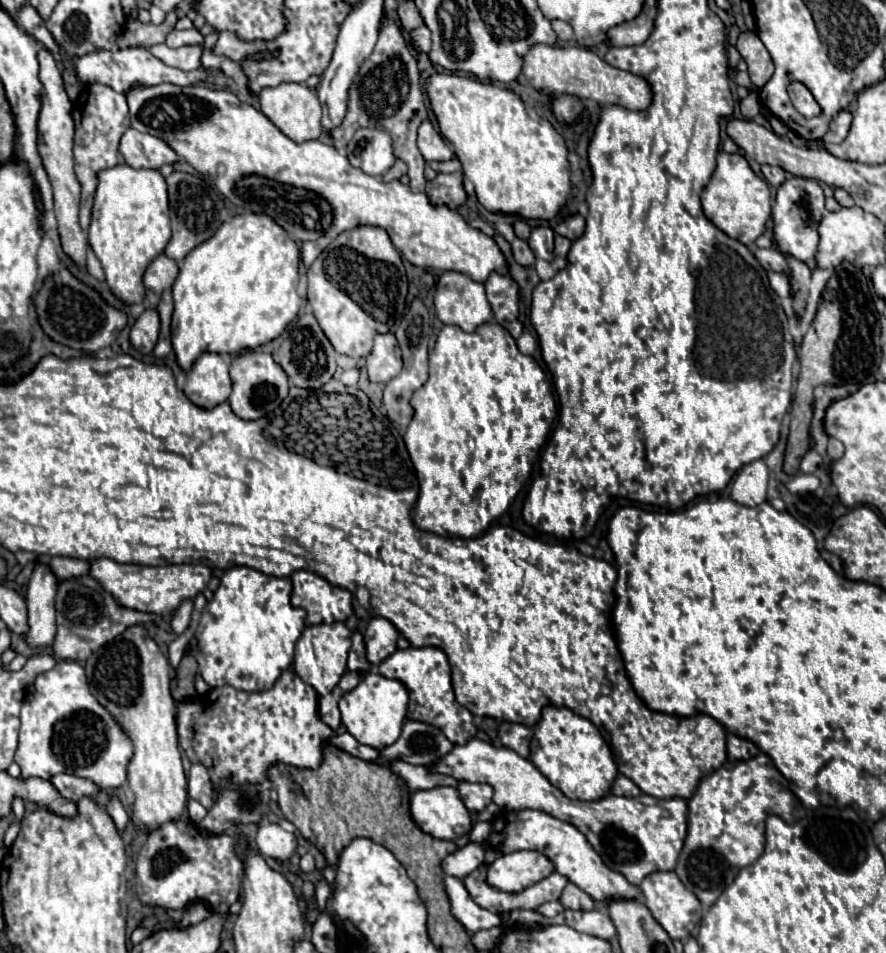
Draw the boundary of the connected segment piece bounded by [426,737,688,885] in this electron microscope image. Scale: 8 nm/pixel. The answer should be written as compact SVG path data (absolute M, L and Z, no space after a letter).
M472 737L466 745L454 745L450 753L426 767L442 775L452 775L458 781L492 785L494 803L500 809L538 809L572 823L586 835L602 861L634 885L640 885L654 871L674 871L684 847L688 831L688 803L684 799L656 799L646 793L638 797L616 797L610 793L598 801L572 801L532 761L508 747L494 747L478 737Z

